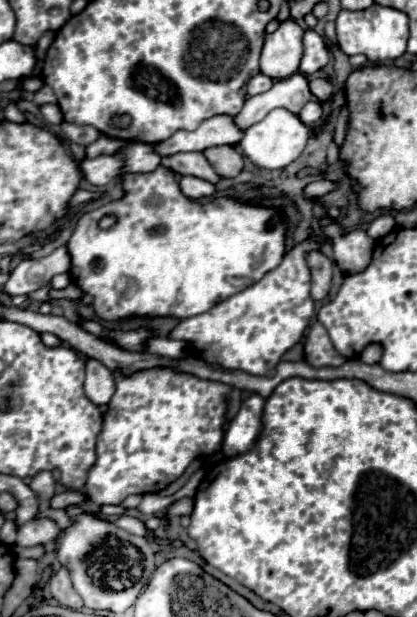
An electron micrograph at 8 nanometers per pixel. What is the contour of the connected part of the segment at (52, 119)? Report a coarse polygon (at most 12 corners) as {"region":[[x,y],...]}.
{"region":[[44,104],[40,113],[48,125],[63,122],[63,114],[55,104]]}

